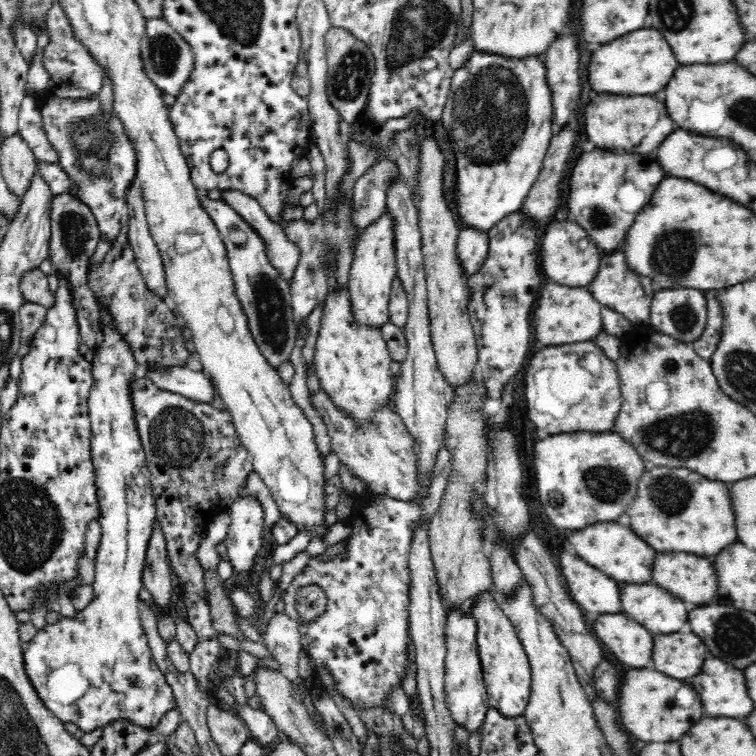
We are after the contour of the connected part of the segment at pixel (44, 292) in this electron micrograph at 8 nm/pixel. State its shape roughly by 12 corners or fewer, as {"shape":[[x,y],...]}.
{"shape":[[38,267],[18,279],[25,302],[50,308],[54,293]]}

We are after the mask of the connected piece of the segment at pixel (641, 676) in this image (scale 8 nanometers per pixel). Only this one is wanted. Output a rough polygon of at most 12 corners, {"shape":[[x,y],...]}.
{"shape":[[624,674],[622,726],[640,740],[680,740],[704,716],[698,696],[676,702],[680,680]]}

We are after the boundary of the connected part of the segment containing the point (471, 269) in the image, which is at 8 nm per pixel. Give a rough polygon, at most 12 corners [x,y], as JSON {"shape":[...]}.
{"shape":[[462,229],[458,255],[466,275],[489,256],[488,232]]}

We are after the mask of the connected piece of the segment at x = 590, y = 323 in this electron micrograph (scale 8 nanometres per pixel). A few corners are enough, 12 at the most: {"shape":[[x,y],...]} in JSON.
{"shape":[[546,284],[534,334],[546,346],[594,340],[600,304],[586,288]]}

